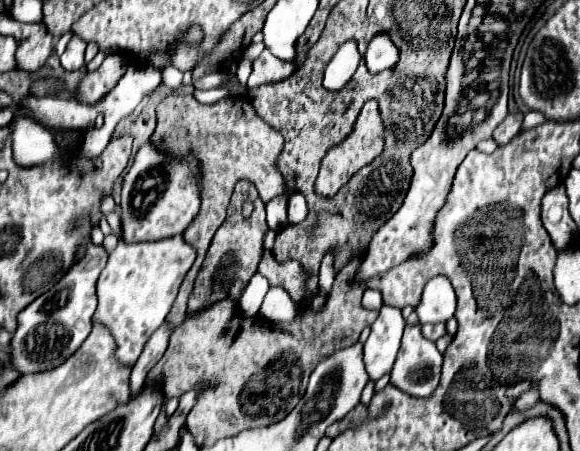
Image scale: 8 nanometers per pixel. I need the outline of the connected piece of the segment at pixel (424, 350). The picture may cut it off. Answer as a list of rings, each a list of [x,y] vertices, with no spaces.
[[[406,325],[390,383],[412,397],[428,397],[440,379],[442,353],[428,341],[420,325]]]

